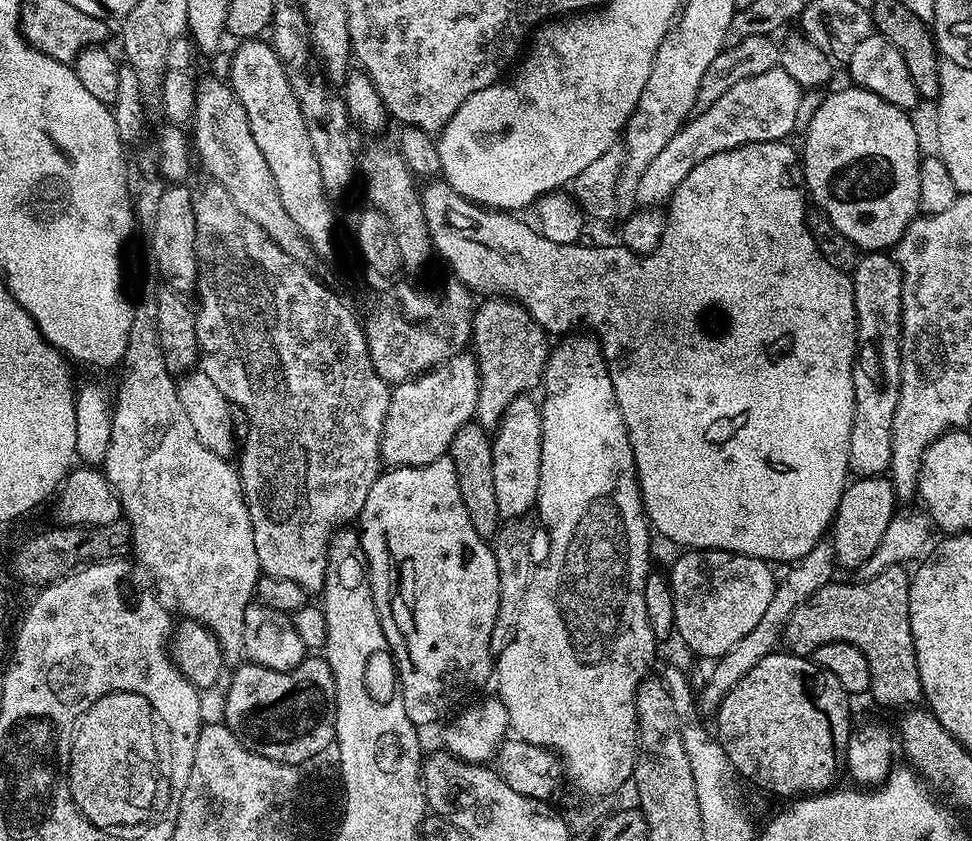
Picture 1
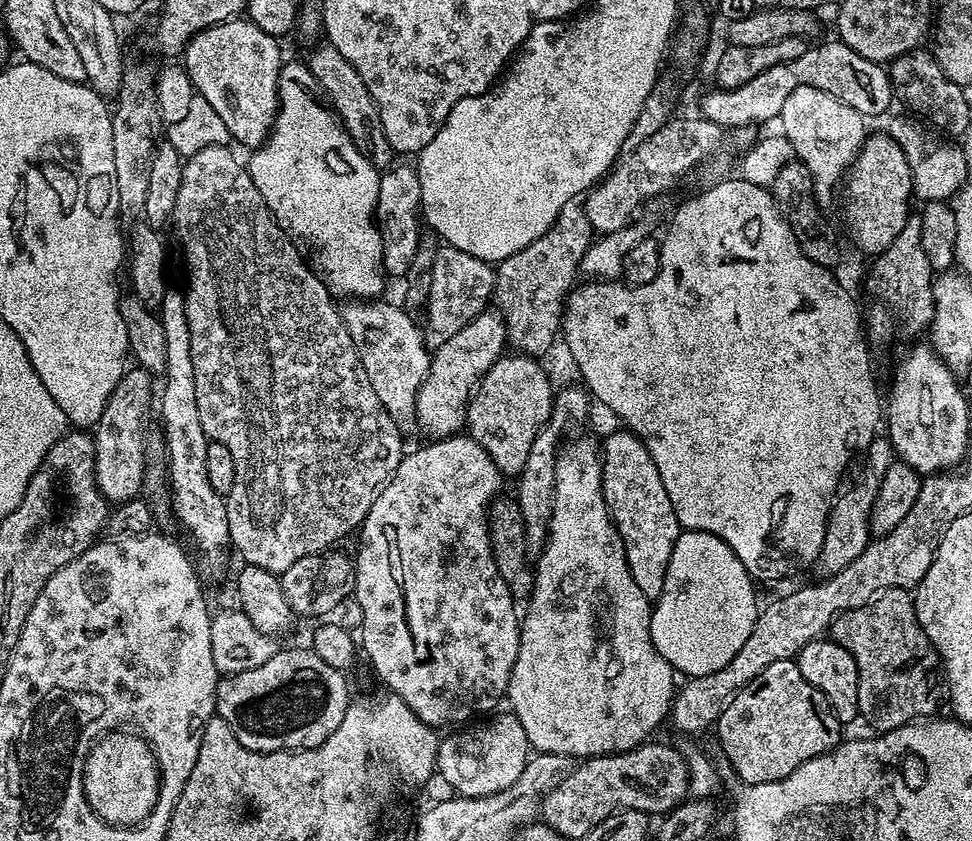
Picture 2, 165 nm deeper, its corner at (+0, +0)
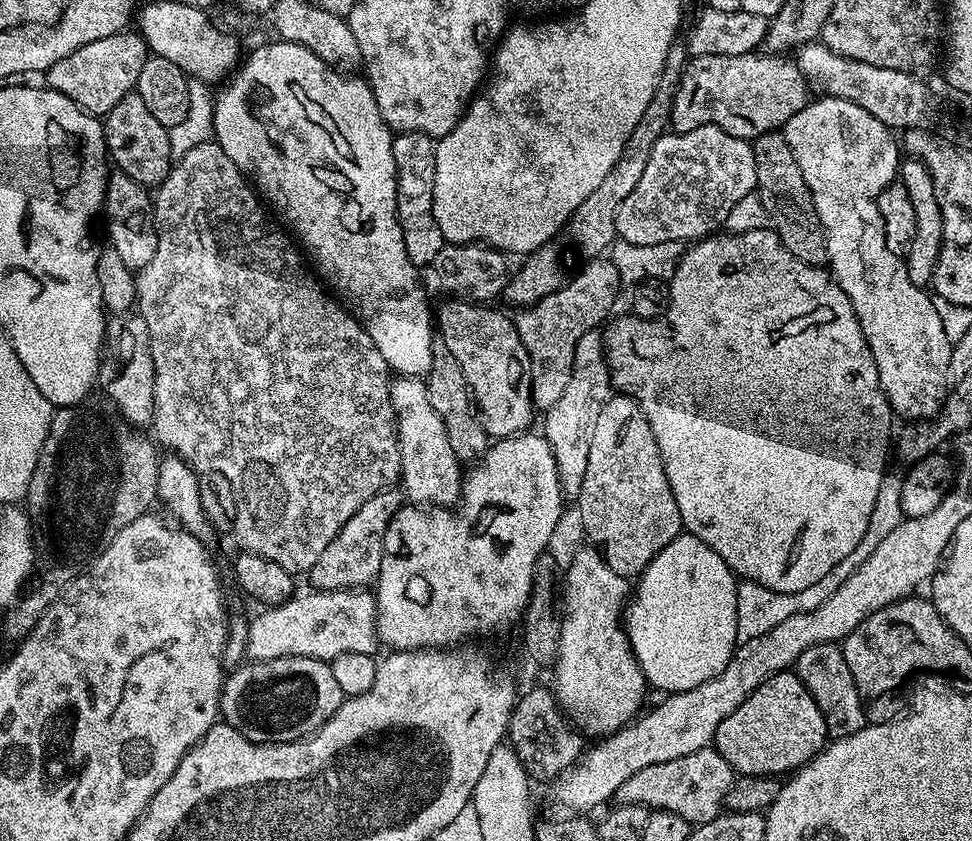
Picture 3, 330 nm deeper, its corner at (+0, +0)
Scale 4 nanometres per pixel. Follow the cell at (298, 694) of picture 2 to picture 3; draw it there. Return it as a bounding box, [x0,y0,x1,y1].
[219,656,345,744]

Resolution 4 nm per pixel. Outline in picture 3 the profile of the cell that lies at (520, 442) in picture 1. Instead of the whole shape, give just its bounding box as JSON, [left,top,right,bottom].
[438,298,533,438]

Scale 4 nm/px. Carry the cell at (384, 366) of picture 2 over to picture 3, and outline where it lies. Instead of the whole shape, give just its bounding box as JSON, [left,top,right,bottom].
[389,375,462,506]

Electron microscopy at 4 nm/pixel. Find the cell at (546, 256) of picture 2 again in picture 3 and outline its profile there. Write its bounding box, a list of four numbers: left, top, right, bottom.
[566,42,689,261]

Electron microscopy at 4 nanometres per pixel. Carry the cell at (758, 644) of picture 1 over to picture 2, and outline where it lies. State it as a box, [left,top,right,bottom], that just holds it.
[814,436,896,578]

